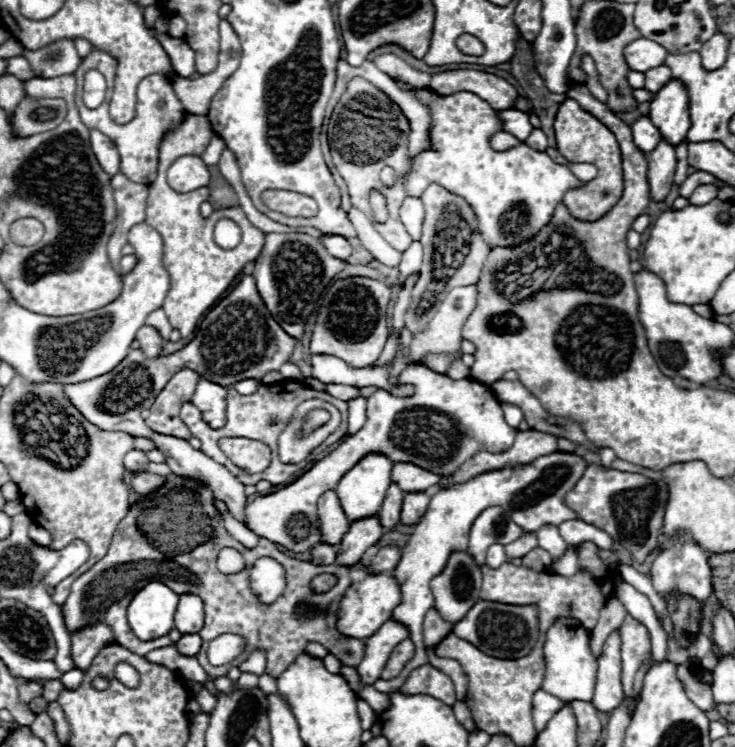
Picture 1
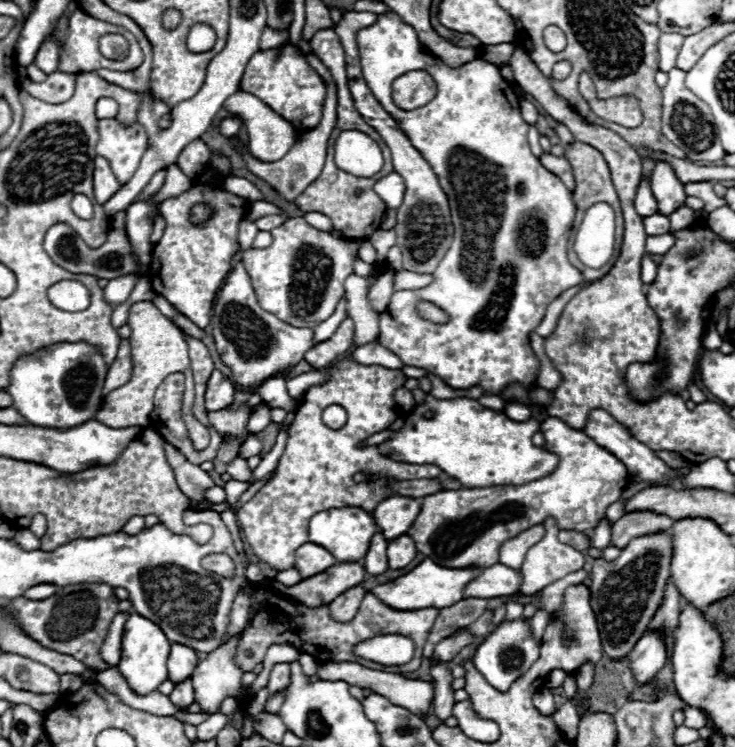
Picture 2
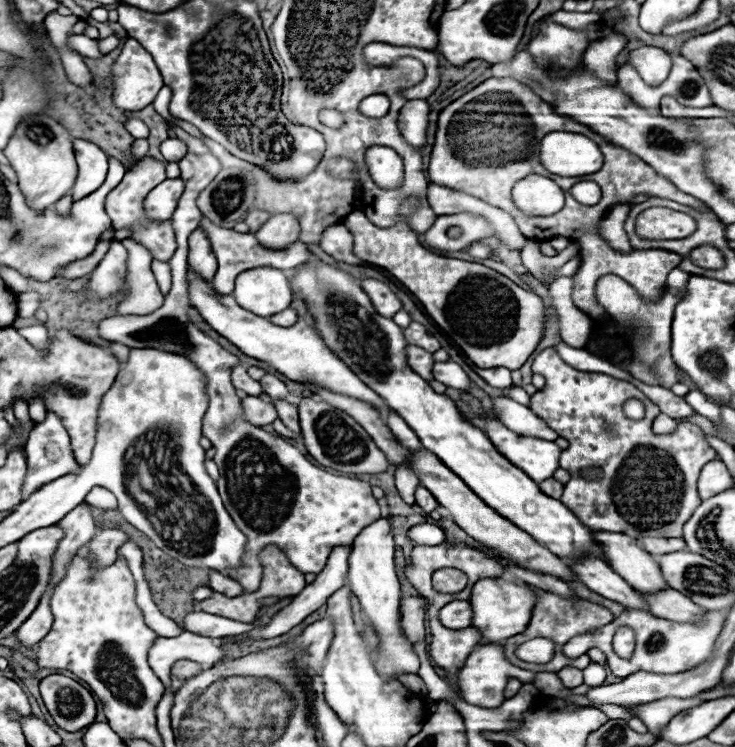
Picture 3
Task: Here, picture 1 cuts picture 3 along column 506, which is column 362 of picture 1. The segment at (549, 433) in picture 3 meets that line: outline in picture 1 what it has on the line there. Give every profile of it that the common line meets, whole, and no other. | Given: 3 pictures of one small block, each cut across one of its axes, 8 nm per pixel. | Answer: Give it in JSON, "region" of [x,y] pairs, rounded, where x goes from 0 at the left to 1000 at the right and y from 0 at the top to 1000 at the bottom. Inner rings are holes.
{"region":[[[498,533],[473,538],[473,584],[484,581],[498,568]]]}

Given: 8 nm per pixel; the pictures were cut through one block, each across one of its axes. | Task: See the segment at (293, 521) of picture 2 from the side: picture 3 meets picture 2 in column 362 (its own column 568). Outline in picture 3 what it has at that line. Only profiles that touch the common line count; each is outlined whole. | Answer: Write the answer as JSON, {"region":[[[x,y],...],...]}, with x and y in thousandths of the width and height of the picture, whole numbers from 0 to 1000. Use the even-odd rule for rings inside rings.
{"region":[[[754,466],[737,469],[724,487],[724,498],[732,498],[743,506],[743,517],[724,530],[721,546],[751,573],[759,578],[759,584],[770,586],[776,597],[765,602],[762,610],[762,627],[776,632],[776,645],[767,651],[767,661],[762,672],[792,696],[805,710],[827,710],[827,712],[846,712],[860,720],[876,720],[876,718],[901,718],[901,720],[925,720],[928,704],[944,688],[947,677],[955,672],[950,667],[947,645],[955,624],[974,613],[971,602],[958,586],[958,578],[939,565],[925,565],[917,581],[890,581],[887,565],[898,554],[895,544],[884,538],[865,517],[849,509],[838,509],[824,501],[811,498],[789,498],[778,490],[773,490]],[[852,535],[871,535],[876,541],[876,560],[873,562],[857,562],[849,554],[849,538]],[[797,627],[816,627],[816,640],[792,640],[789,632]]]}

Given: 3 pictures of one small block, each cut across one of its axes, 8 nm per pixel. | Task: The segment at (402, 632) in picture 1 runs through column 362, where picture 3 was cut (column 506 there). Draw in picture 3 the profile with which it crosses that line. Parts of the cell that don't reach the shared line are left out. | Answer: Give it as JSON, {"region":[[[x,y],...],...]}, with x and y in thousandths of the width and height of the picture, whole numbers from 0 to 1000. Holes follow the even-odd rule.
{"region":[[[664,859],[664,862],[653,862],[634,884],[634,892],[626,897],[623,902],[623,916],[626,916],[626,932],[637,940],[637,942],[645,942],[645,945],[653,945],[653,948],[678,948],[683,940],[686,940],[686,921],[691,916],[694,908],[705,908],[710,913],[724,913],[727,908],[727,900],[718,900],[718,897],[710,897],[699,889],[694,889],[686,878],[686,867],[683,862],[675,862],[675,859]]]}

